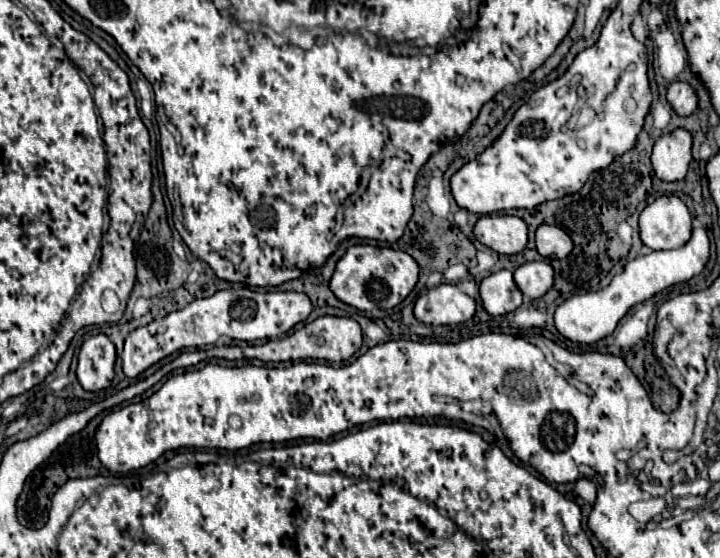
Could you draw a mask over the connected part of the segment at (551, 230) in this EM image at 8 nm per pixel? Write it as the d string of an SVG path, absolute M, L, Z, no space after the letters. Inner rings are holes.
M547 224L539 226L535 234L535 242L539 254L545 258L565 258L573 250L573 240L565 230L557 226L547 226Z

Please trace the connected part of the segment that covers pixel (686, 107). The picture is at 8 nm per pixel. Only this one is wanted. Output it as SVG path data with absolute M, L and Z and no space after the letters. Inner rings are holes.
M673 82L667 90L667 100L679 116L689 116L697 110L697 92L689 82Z

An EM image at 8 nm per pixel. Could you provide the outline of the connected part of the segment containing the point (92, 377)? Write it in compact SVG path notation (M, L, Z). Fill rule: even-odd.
M95 334L81 346L77 380L87 392L99 392L111 384L113 366L115 344L105 334Z

